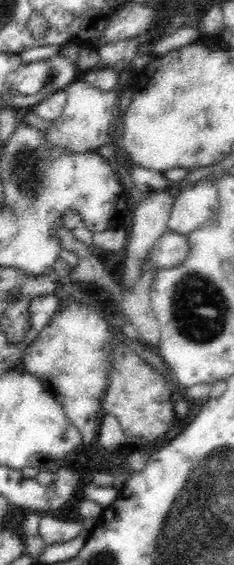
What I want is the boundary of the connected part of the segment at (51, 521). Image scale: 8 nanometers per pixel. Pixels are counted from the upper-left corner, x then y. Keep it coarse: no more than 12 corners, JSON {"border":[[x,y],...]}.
{"border":[[69,515],[41,517],[37,533],[47,544],[69,541],[84,530]]}

